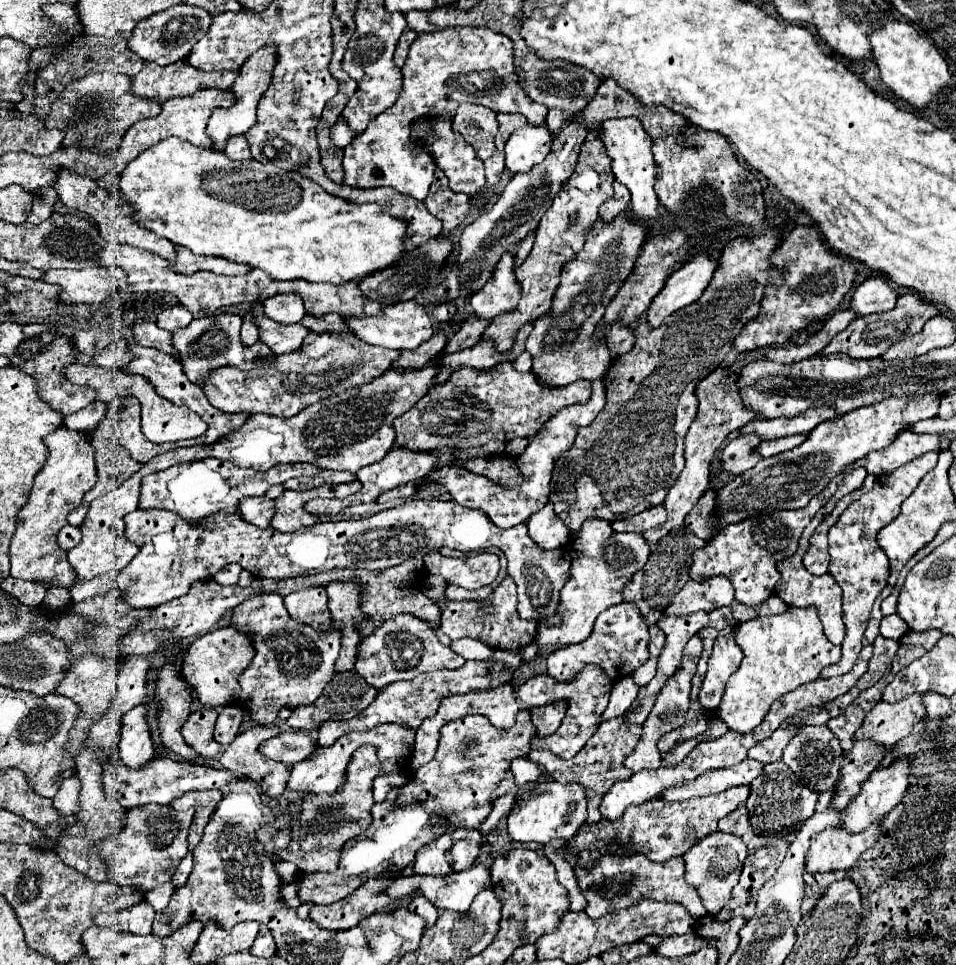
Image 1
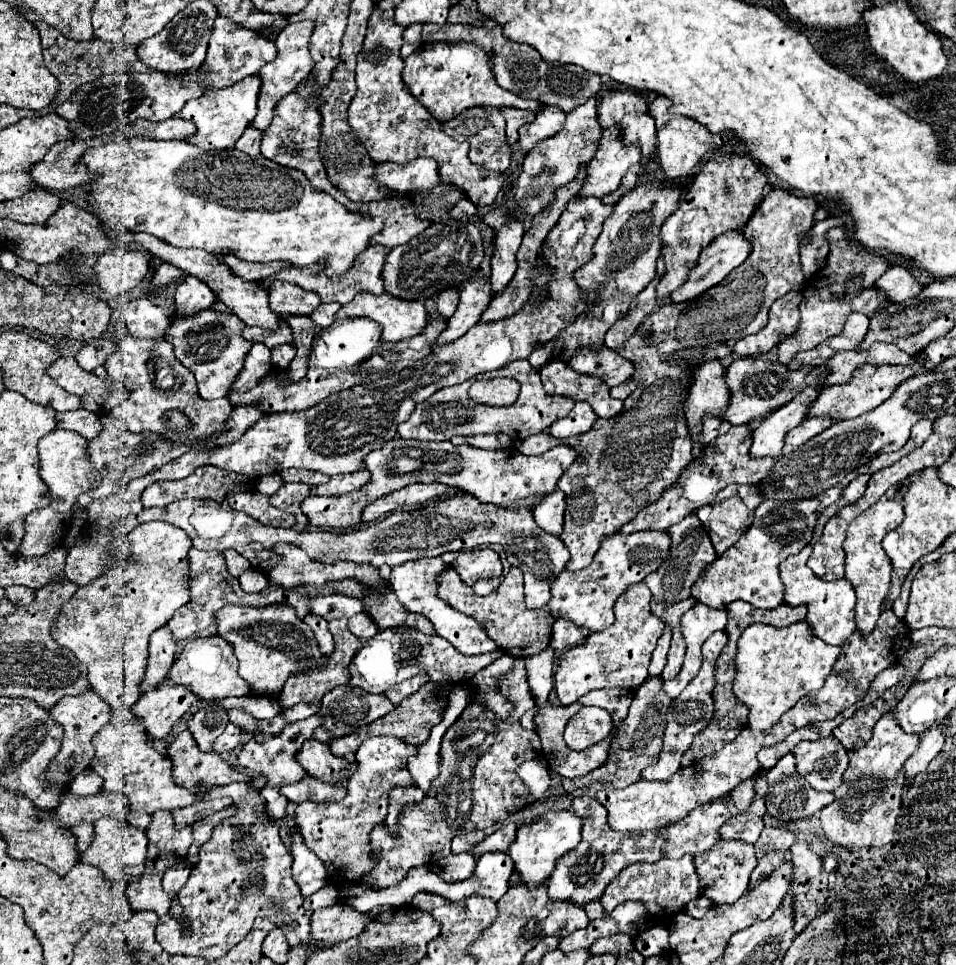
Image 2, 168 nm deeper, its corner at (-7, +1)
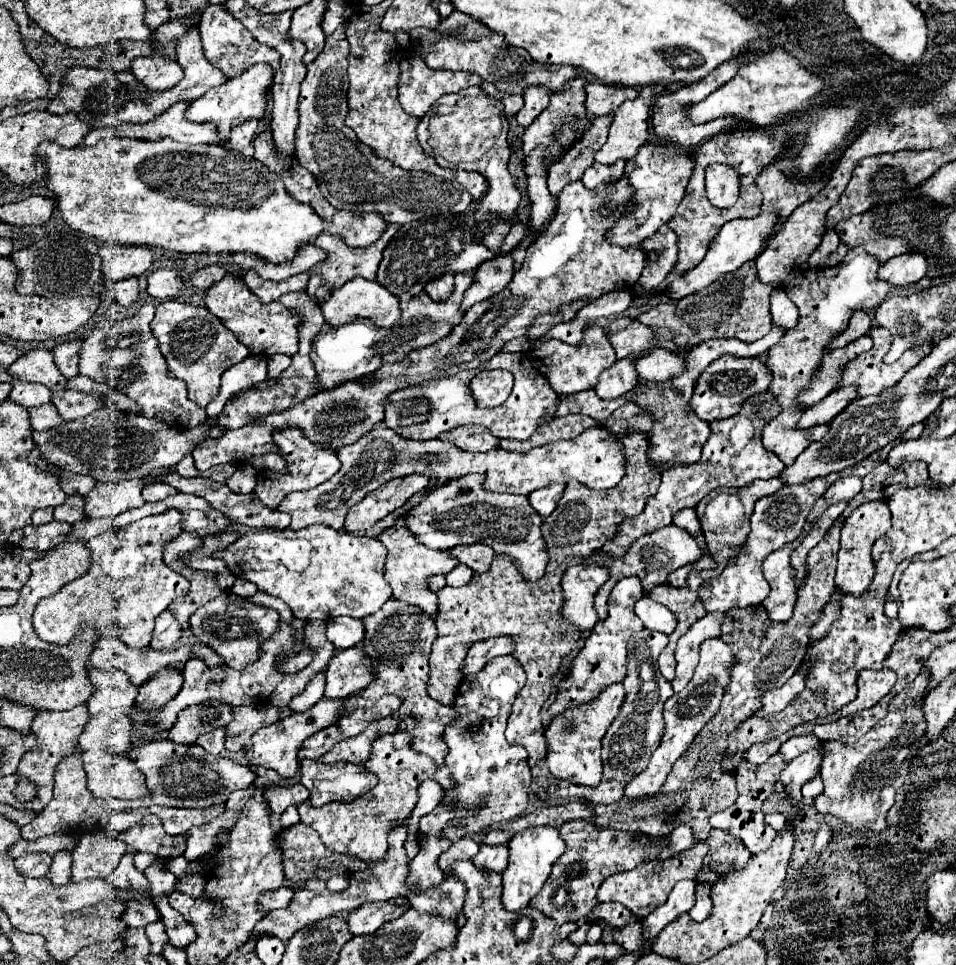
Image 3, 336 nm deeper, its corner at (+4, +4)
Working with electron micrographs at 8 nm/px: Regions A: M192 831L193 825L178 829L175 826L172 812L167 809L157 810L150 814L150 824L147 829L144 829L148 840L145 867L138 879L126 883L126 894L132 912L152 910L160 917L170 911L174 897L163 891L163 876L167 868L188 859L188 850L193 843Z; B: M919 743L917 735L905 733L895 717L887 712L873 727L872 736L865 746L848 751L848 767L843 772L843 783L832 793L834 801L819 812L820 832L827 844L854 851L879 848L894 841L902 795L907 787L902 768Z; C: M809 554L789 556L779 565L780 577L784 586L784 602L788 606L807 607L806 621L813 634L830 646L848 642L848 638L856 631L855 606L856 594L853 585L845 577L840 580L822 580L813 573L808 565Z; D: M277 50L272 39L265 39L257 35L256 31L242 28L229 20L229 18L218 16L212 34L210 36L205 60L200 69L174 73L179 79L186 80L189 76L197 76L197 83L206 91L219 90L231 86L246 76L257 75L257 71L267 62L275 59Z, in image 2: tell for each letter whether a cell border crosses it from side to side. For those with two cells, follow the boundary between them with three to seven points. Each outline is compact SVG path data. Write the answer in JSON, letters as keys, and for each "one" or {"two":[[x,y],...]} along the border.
{"A":"one","B":"one","C":"one","D":"one"}

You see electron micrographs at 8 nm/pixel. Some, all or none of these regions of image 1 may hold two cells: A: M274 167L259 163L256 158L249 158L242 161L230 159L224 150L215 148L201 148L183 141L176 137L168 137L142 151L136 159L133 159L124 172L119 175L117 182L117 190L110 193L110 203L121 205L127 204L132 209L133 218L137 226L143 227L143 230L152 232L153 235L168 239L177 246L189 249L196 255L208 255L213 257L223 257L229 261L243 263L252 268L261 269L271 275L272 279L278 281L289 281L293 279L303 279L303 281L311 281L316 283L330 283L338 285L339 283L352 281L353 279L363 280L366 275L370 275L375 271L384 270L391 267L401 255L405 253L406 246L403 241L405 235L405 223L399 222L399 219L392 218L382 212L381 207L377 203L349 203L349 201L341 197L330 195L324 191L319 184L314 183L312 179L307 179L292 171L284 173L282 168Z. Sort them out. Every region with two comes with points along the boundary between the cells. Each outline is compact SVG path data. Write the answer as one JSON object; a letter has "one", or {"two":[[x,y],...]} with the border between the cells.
{"A":"one"}

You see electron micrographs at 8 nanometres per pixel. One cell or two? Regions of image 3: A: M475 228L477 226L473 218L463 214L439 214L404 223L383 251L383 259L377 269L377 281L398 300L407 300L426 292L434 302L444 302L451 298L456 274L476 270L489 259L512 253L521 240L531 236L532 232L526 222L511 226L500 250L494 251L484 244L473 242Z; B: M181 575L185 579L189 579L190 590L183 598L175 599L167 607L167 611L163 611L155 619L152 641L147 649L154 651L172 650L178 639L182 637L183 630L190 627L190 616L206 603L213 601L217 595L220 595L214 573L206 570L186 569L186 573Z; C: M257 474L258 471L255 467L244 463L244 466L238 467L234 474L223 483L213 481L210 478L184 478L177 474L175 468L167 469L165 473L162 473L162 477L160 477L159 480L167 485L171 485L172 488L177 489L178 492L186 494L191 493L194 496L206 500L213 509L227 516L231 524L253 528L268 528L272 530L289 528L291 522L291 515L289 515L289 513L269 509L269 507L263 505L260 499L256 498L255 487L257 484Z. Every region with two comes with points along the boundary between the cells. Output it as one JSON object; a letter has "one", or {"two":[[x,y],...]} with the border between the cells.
{"A":{"two":[[454,276],[451,273],[441,274],[424,287],[425,291]]},"B":{"two":[[167,610],[175,616],[182,630]]},"C":{"two":[[225,482],[236,493],[254,492]]}}

